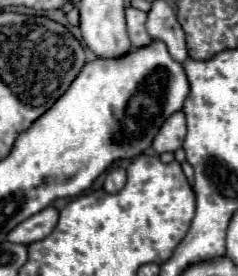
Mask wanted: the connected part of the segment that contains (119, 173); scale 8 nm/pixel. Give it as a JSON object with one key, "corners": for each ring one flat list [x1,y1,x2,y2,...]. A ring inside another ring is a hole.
{"corners":[[114,167,106,173,106,179,104,179,104,191,106,193,120,193,124,189,124,183,126,183,126,171,122,167]]}

